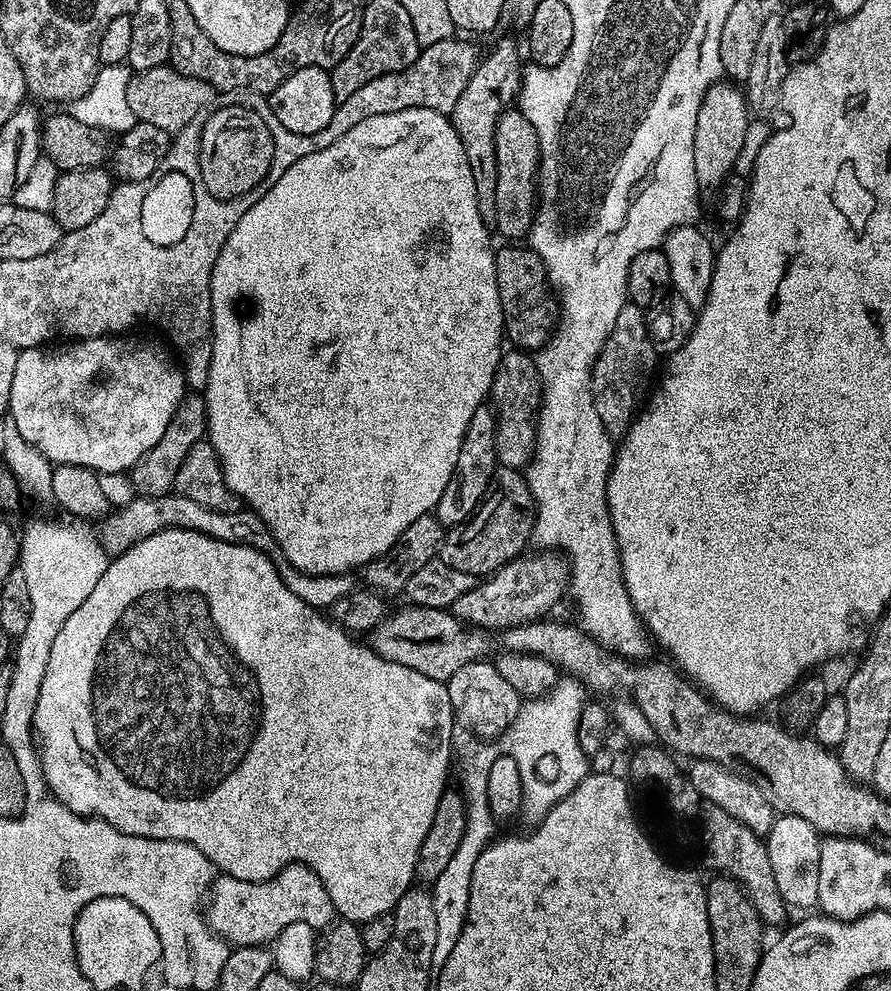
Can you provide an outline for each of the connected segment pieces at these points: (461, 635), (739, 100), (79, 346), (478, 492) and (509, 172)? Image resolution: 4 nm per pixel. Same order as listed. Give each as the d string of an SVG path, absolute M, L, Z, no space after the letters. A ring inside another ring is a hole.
M417 604L403 607L393 616L392 613L385 615L384 620L366 636L367 643L386 662L398 662L398 666L418 670L418 674L426 674L426 678L447 682L462 666L488 656L492 640L485 629L457 620L444 608L423 608Z
M717 82L711 84L702 98L702 104L698 106L698 118L694 122L694 174L701 189L719 189L729 176L733 175L736 167L736 159L742 151L742 142L746 138L746 126L750 119L750 109L747 99L742 95L735 83Z
M128 334L95 336L21 351L14 370L14 382L10 386L8 412L22 438L26 438L26 442L30 442L30 446L37 448L53 465L82 466L94 474L127 473L158 443L166 426L170 426L178 402L186 395L181 365L173 359L167 347L159 348L156 344L132 338Z
M482 406L470 418L470 426L464 435L462 450L458 454L458 462L454 466L454 474L450 482L446 482L446 490L442 490L442 498L438 498L434 514L445 529L455 528L464 523L480 506L488 491L488 483L494 475L494 448L490 441L496 435L496 414L491 407Z
M513 106L498 118L496 133L494 134L494 158L498 168L498 184L494 190L496 199L496 223L498 230L505 236L505 241L520 242L527 237L532 228L532 218L536 215L538 203L538 177L540 174L540 147L538 146L538 134L534 134L534 126L520 112L519 107Z

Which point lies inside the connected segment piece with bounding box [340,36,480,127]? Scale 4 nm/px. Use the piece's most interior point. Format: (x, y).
(435, 80)

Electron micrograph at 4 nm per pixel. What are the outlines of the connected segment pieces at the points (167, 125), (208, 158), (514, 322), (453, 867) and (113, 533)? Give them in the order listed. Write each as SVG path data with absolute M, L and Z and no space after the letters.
M170 66L133 72L130 86L126 86L126 102L130 110L134 110L137 121L150 122L150 126L158 126L158 130L166 130L169 134L181 132L186 122L190 122L190 118L194 118L213 97L214 90L206 82L178 74L178 70Z
M219 111L212 120L212 128L206 126L202 132L198 153L201 182L215 198L223 197L225 194L234 197L249 193L250 190L260 192L266 188L266 178L271 170L271 164L264 164L264 160L260 160L264 152L256 152L256 164L252 164L252 152L244 148L244 144L248 144L248 140L244 140L244 124L248 124L248 120L231 120L231 116L232 111Z
M528 246L497 247L496 281L502 302L504 335L509 345L520 350L539 350L552 336L558 323L558 304L550 291L544 264Z
M460 730L454 736L454 756L460 759L460 785L459 791L464 797L464 805L468 807L468 821L466 822L466 834L462 838L462 846L454 853L454 859L450 866L438 874L435 884L430 891L434 902L434 918L438 918L438 942L434 946L433 965L445 964L450 958L450 950L458 942L458 934L464 928L464 922L468 919L468 895L472 889L472 871L474 862L482 854L482 850L492 843L497 835L497 817L494 809L488 802L488 771L496 760L501 759L502 752L495 748L495 743L485 742L483 739L474 738L467 730Z
M175 494L158 498L136 496L129 504L122 505L117 512L109 511L99 521L99 524L98 539L100 545L104 547L104 551L109 554L122 553L142 538L150 538L150 534L158 534L167 528L194 530L198 534L206 534L210 538L214 538L216 542L250 546L254 550L266 554L266 558L270 558L270 562L274 562L274 570L278 570L282 582L286 582L286 587L294 594L298 594L298 598L302 598L302 602L306 602L306 606L310 606L314 610L330 610L334 606L334 602L338 602L338 598L349 596L354 587L354 581L351 580L353 577L348 574L311 576L295 568L290 562L290 558L286 558L286 554L282 554L282 546L278 546L278 542L274 542L274 534L270 534L266 522L262 522L262 518L258 518L258 514L251 510L238 512L210 510L206 506L199 505L198 502L191 501L190 498Z

